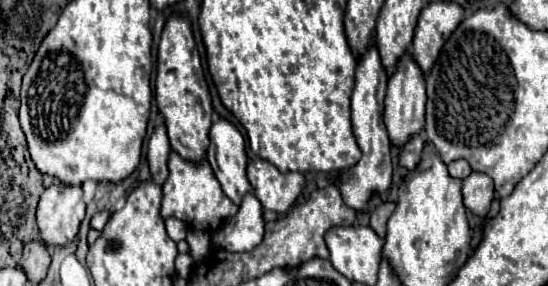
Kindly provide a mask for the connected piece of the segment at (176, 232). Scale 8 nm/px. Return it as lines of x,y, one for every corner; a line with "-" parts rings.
176,218
166,220
166,232
174,242
180,242
186,238
186,226
184,226
184,222
180,222

